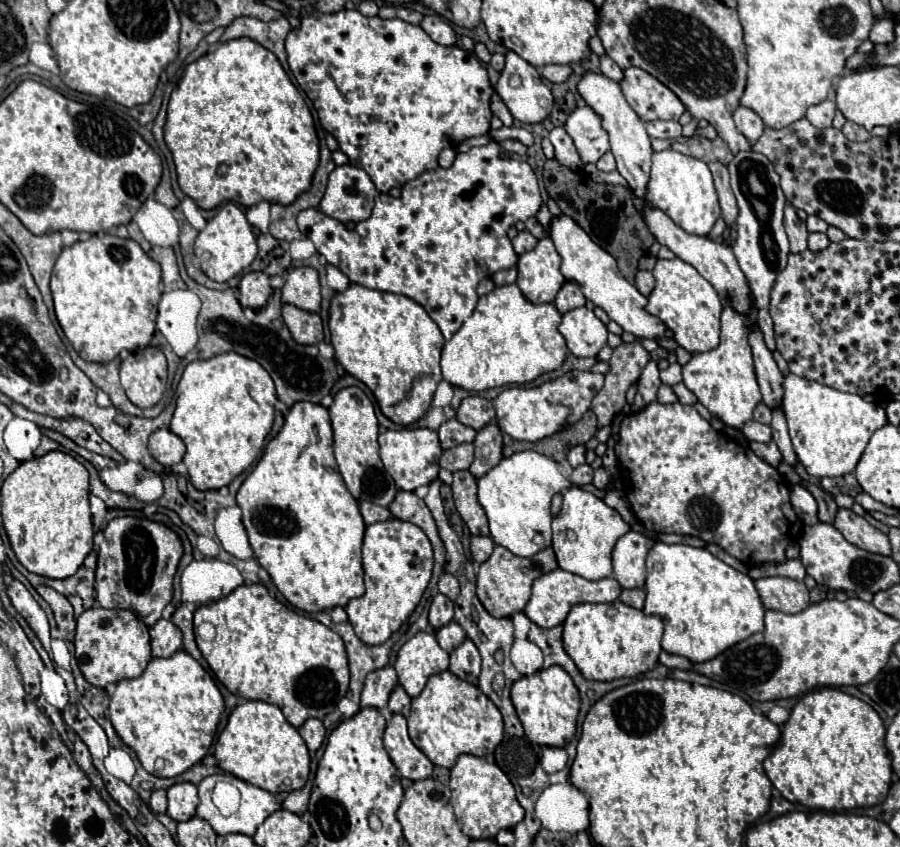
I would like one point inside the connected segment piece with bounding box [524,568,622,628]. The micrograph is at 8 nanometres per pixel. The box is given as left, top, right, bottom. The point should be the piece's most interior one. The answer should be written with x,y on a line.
553,594

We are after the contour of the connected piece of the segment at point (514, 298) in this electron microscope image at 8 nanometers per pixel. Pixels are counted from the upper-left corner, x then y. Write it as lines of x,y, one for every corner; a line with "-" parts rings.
516,284
498,286
478,300
474,314
442,348
442,376
452,386
470,392
502,384
526,384
562,366
568,356
566,340
558,332
562,314
554,304
532,304

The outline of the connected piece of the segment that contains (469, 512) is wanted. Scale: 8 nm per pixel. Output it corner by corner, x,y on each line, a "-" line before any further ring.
468,470
454,472
452,494
454,494
456,510
460,512
470,532
488,534
488,520
486,520
484,508
478,504
478,498
476,498
476,478

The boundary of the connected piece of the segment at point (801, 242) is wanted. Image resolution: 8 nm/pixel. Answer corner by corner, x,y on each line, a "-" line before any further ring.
786,206
784,210
784,228
786,228
786,234
790,238
790,252
796,254
796,252
804,252
806,250
806,240
808,240
808,228
806,228
806,222
802,222
798,216
796,216
796,210
794,206

